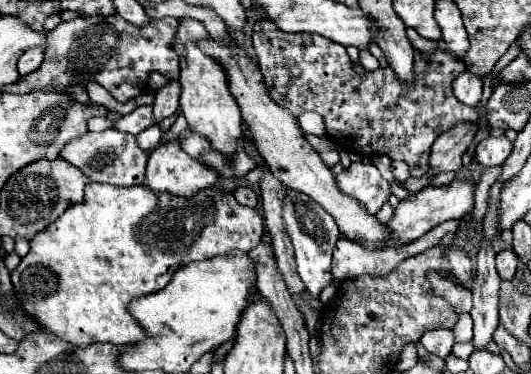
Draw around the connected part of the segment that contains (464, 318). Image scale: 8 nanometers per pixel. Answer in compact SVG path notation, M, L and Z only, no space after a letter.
M469 313L459 315L459 321L457 321L457 325L453 329L455 329L455 341L457 343L471 341L471 337L473 337L473 321L471 321Z

